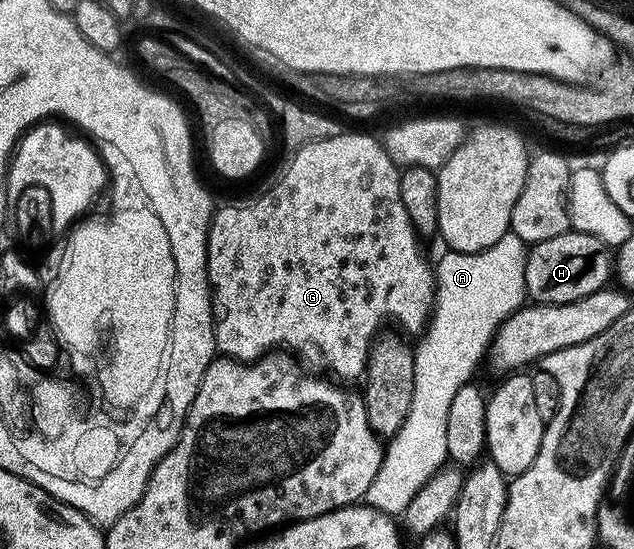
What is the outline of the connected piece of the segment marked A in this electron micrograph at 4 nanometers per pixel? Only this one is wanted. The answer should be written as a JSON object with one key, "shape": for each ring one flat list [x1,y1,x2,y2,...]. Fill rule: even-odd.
{"shape":[[509,232,504,234,493,246,489,246,485,250,476,251,473,254,465,254,462,251,455,251,452,249,446,250,445,255,440,259,439,265,435,267,435,298,434,309,430,316,430,321,426,326,426,329,421,338,422,341,418,345,414,346,415,361,415,386,414,392,411,397,410,412,407,413,407,418,403,425,399,429,399,433,393,435,386,444,385,455,383,461,380,463,379,471,375,475,375,480,371,483,371,487,366,495,366,500,374,507,379,508,385,514,392,515,394,517,403,515,408,509,408,505,411,503,413,497,421,490,424,484,429,478,434,476,436,472,444,468,446,461,448,460,447,451,447,418,448,418,448,406,451,405,452,398,455,397,457,391,465,384,468,384,474,377,472,377,479,361,488,354,490,350,492,340,498,328,504,323,508,316,511,316,520,308,526,304,528,298,528,291,526,289,526,263,529,260,528,256,529,245,519,237,518,234]]}

